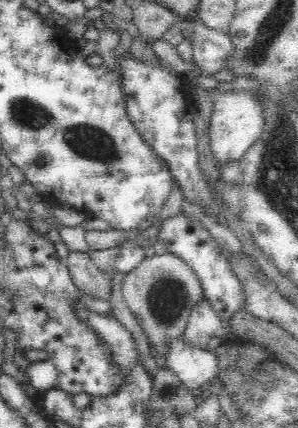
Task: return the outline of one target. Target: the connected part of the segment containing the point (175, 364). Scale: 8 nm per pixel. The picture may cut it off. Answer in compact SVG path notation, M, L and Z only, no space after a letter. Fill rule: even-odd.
M181 332L181 337L175 341L168 343L166 349L165 359L168 367L177 375L177 379L181 381L181 384L190 390L196 392L203 387L207 387L208 384L212 384L215 376L217 376L217 358L213 352L209 350L201 349L196 345L187 343L184 332Z

